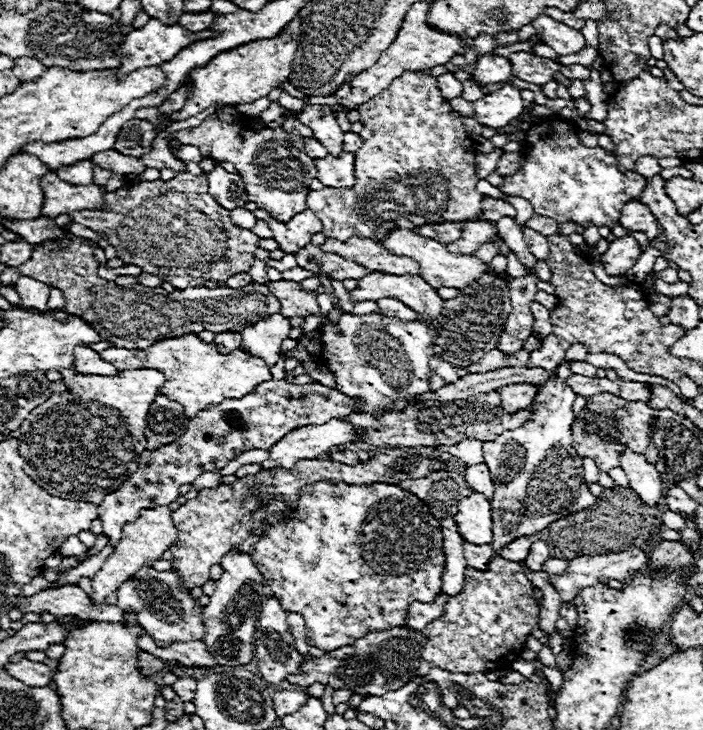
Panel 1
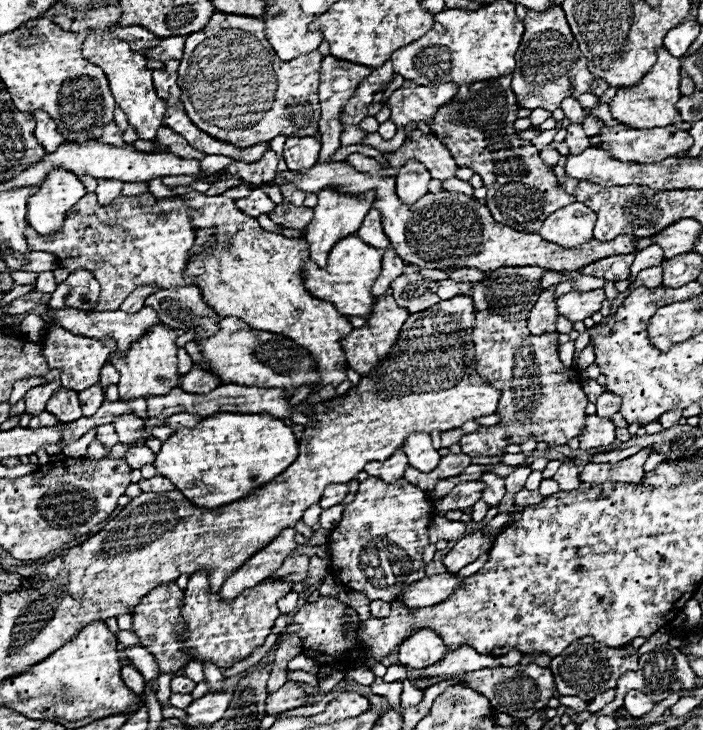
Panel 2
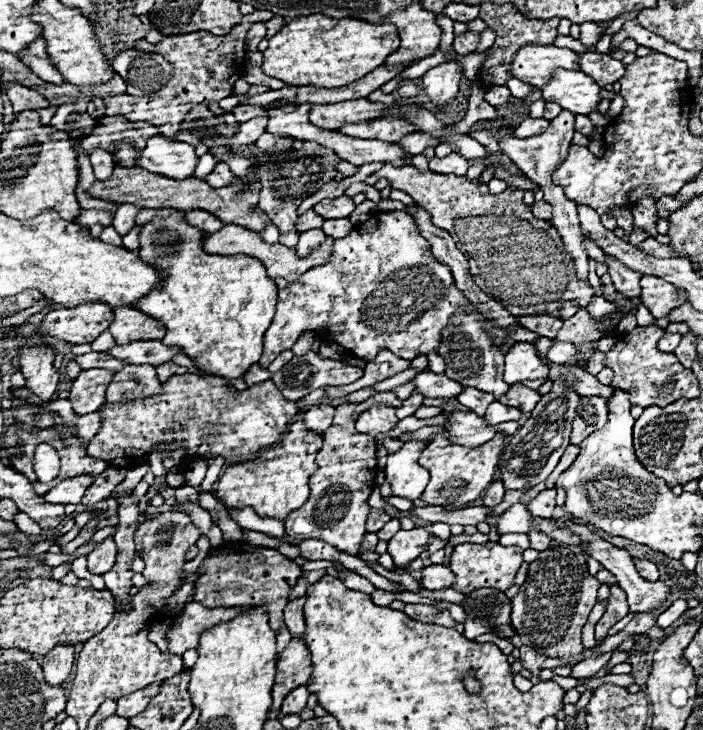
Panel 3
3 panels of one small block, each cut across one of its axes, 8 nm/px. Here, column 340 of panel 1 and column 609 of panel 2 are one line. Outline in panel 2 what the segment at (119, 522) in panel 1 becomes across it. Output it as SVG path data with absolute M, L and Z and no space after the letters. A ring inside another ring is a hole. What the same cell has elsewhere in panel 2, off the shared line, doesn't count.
M604 392L604 394L598 398L598 402L596 402L596 406L598 406L598 416L610 418L612 414L618 412L620 404L622 404L622 398L620 398L620 396L614 396L612 392Z

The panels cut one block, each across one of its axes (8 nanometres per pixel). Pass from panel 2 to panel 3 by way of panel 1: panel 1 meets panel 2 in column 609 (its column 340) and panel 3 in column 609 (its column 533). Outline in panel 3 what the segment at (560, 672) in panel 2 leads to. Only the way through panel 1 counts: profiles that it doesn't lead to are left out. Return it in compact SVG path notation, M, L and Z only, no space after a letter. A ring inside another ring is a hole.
M612 584L610 586L610 596L606 600L606 612L604 616L600 618L600 622L596 624L596 642L602 642L608 634L608 630L628 614L628 604L626 604L626 594L616 586Z

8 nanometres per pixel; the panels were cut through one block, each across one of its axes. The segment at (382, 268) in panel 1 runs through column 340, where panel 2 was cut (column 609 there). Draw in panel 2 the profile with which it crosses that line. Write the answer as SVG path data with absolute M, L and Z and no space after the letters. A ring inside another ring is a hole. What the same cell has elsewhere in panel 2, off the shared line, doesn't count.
M348 162L346 164L316 164L306 174L294 174L286 172L284 178L276 176L270 186L284 186L284 184L296 184L304 192L320 192L322 188L336 188L340 192L350 194L362 194L368 190L376 190L378 198L372 204L372 208L378 208L382 212L382 224L384 232L392 242L394 252L406 262L420 268L432 268L432 270L452 270L452 268L476 268L482 272L492 272L502 266L540 266L542 270L554 270L554 272L572 272L580 270L586 264L592 264L596 260L602 260L606 256L620 256L620 254L636 254L636 238L634 236L618 236L610 242L590 240L578 248L562 248L558 244L546 242L538 234L518 232L512 228L506 228L504 224L498 224L488 208L480 204L476 198L466 196L462 192L438 192L438 194L426 194L416 204L408 206L396 196L394 178L392 176L368 176L364 172L354 170Z

